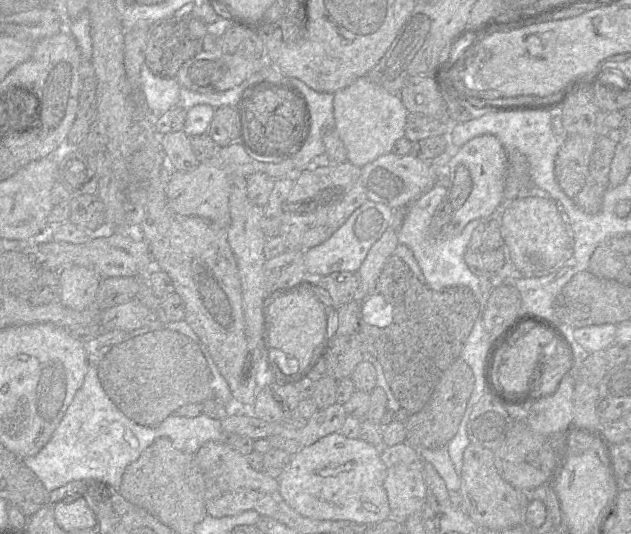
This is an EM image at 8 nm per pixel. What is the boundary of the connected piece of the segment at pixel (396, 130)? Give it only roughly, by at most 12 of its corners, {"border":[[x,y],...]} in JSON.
{"border":[[367,76],[334,93],[335,130],[361,168],[404,137],[408,111]]}

